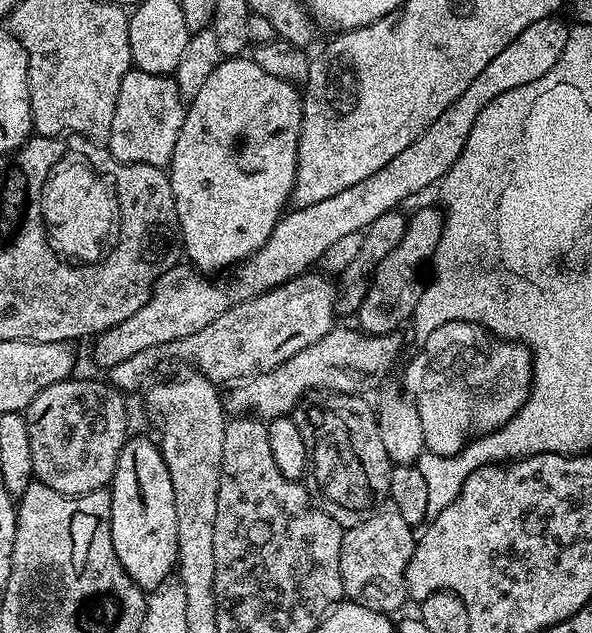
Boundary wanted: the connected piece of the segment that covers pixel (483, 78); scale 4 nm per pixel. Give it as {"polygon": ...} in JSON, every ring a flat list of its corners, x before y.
{"polygon":[[560,17,534,21,534,25,522,29,522,33,518,33,518,37,514,37,514,41,510,41,510,45,506,45,506,49,502,49,502,53,498,53,498,57,494,57,494,61,490,61,490,65,486,65,474,81,470,81,470,89,466,89,458,101,449,105,419,137,406,145,394,161,386,161,378,173,366,177,366,181,358,181,358,185,350,185,350,189,342,189,342,193,334,193,334,197,326,197,326,201,296,207,281,215,280,223,268,240,250,258,231,268,230,273,213,278,216,280,211,283,205,272,191,265,177,265,164,271,146,305,142,305,134,317,126,317,126,321,117,327,95,336,92,355,97,365,111,369,120,361,126,361,126,357,161,349,167,343,168,346,175,345,180,339,198,334,231,307,239,307,255,295,266,293,299,275,309,274,319,264,326,249,330,249,330,245,336,244,341,237,363,232,371,223,378,221,382,213,397,210,403,199,426,190,431,183,439,184,454,161,458,161,466,145,466,137,470,137,470,129,474,129,474,121,478,121,478,113,482,113,494,97,518,85,538,81,538,77,550,73,550,69,558,65,562,49,566,49,569,30,569,24,564,24]]}

